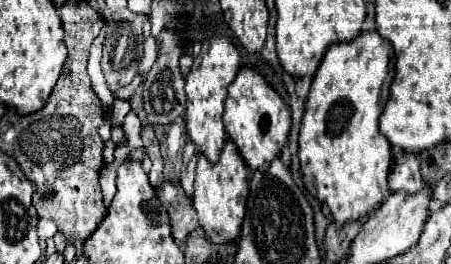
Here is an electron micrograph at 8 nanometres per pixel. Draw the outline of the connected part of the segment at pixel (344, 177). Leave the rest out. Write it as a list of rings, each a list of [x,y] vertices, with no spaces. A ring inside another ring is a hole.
[[[362,32],[350,42],[332,44],[310,86],[310,94],[306,100],[306,114],[300,126],[300,166],[304,174],[304,184],[322,204],[328,206],[330,218],[342,226],[348,220],[364,218],[370,210],[374,210],[384,196],[388,194],[388,172],[392,166],[392,152],[390,142],[380,134],[378,120],[384,110],[384,102],[390,96],[390,86],[394,80],[394,66],[392,66],[392,44],[382,38],[378,32]]]

